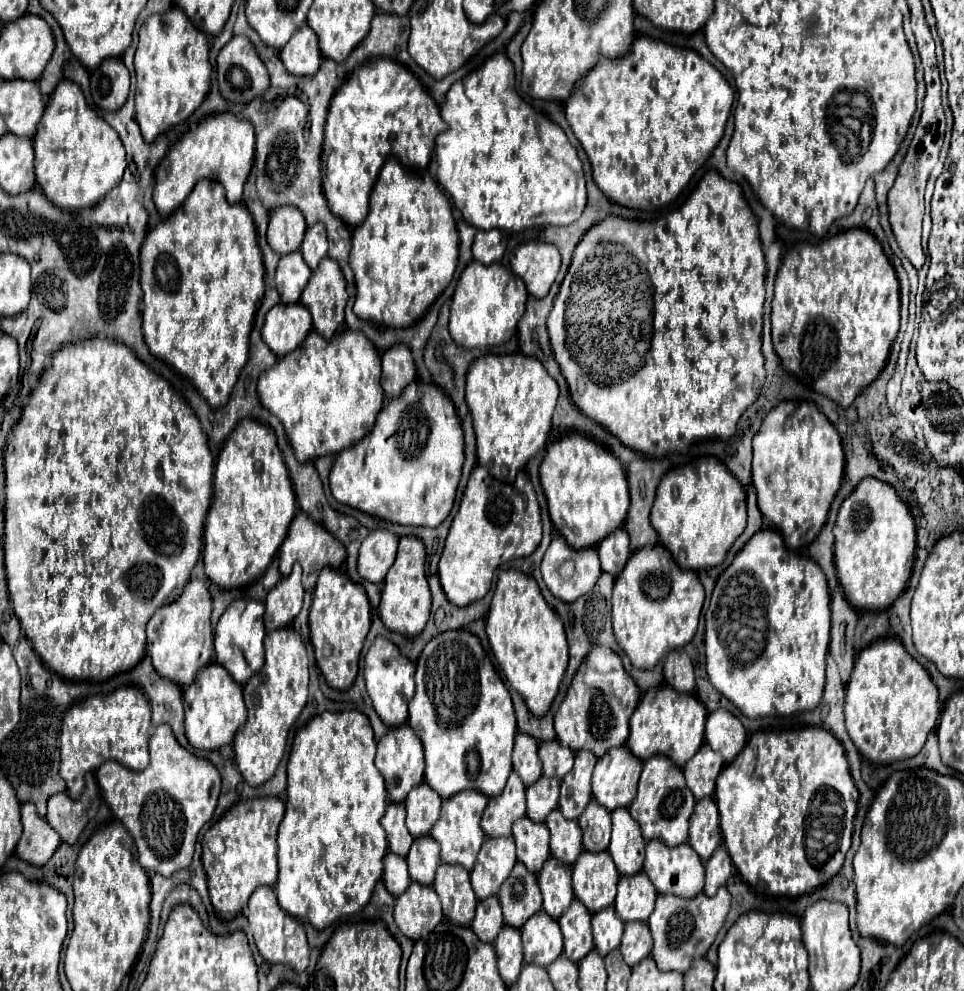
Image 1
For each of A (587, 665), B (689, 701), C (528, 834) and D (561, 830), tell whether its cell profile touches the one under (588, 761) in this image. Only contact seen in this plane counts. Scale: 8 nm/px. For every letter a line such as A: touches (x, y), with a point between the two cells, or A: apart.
A: touches (588, 750)
B: apart
C: apart
D: touches (565, 816)

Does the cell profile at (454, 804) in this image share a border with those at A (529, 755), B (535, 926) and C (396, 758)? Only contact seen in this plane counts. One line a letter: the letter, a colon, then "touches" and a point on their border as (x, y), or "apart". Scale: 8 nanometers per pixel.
A: apart
B: apart
C: apart

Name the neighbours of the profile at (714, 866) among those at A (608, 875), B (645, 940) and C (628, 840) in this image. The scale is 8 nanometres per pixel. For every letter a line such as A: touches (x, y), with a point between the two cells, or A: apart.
A: apart
B: apart
C: apart

